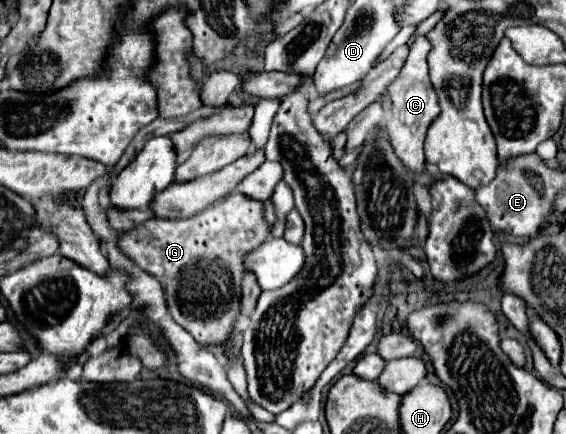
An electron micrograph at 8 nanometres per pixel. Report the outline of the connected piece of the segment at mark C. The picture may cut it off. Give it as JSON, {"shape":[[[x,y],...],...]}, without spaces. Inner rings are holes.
{"shape":[[[417,37],[413,43],[409,57],[395,81],[387,87],[387,95],[393,101],[391,117],[385,123],[385,133],[391,141],[391,147],[395,149],[395,155],[401,159],[403,165],[407,165],[411,171],[421,173],[425,171],[425,155],[423,155],[423,141],[425,141],[425,131],[431,125],[431,121],[439,115],[439,105],[437,105],[437,95],[431,89],[431,81],[427,75],[427,53],[431,45],[425,37]]]}

